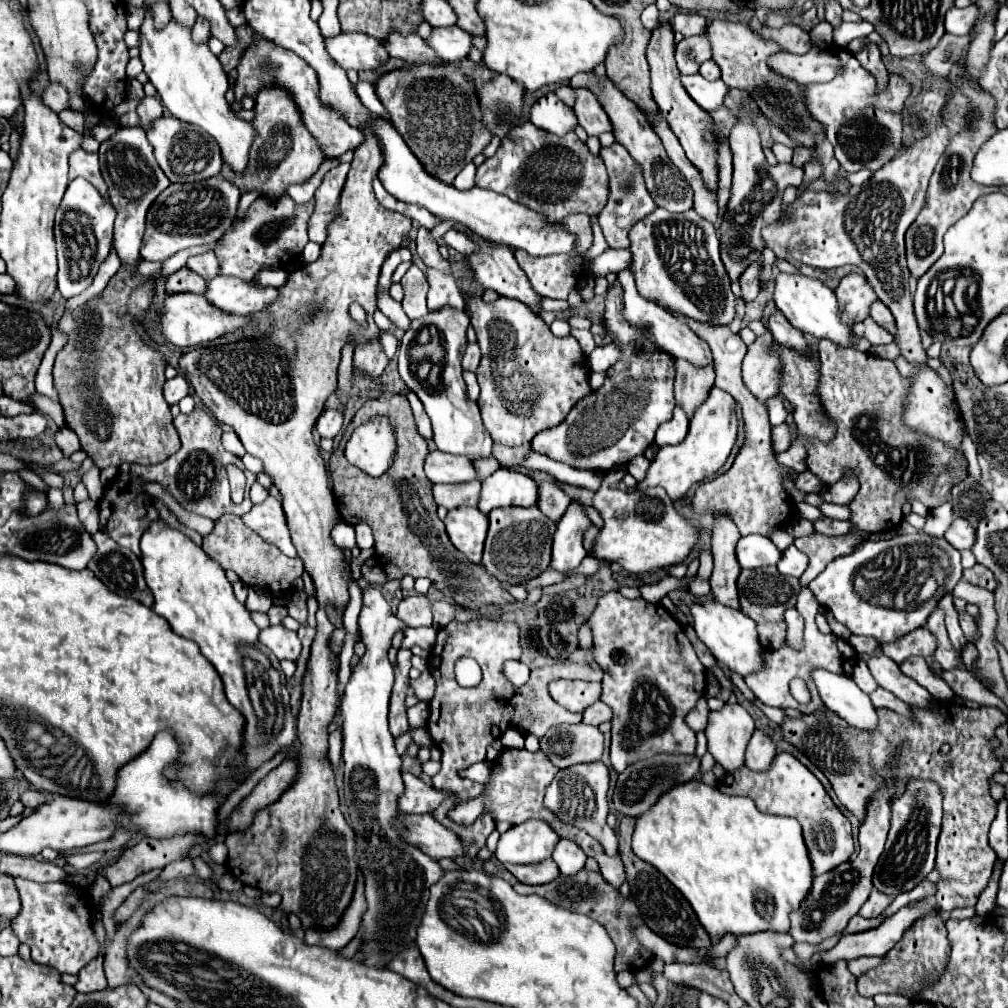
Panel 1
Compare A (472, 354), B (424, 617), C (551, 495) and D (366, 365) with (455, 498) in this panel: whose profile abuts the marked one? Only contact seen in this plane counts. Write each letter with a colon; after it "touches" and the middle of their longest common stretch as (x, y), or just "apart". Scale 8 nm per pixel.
A: apart
B: apart
C: apart
D: apart

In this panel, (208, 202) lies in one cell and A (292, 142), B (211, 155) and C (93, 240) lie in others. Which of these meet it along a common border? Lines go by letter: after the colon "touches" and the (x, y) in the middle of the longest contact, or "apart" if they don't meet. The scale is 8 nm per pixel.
A: touches (236, 186)
B: touches (196, 182)
C: apart

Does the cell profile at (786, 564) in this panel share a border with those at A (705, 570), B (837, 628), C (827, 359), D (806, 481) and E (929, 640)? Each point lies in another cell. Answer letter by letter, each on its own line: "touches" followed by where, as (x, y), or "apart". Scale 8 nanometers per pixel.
A: apart
B: apart
C: touches (805, 555)
D: apart
E: apart

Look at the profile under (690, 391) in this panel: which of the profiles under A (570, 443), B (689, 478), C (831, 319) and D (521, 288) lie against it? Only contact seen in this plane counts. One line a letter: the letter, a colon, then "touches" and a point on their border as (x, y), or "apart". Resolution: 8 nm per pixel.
A: touches (674, 383)
B: touches (702, 403)
C: apart
D: apart

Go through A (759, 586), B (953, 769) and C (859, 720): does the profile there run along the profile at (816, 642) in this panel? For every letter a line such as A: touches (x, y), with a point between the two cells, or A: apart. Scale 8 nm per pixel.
A: touches (774, 649)
B: touches (812, 712)
C: touches (816, 685)

